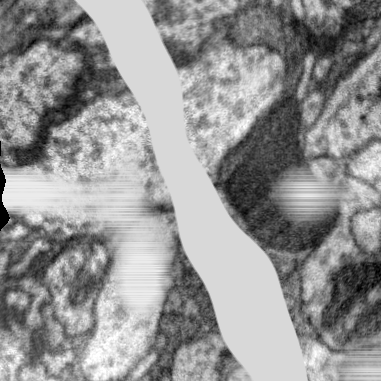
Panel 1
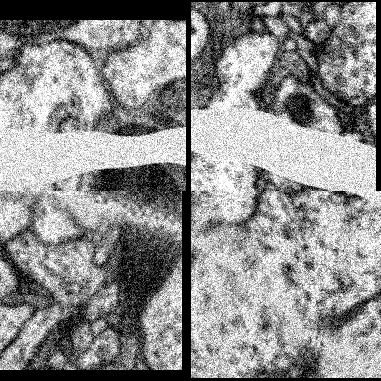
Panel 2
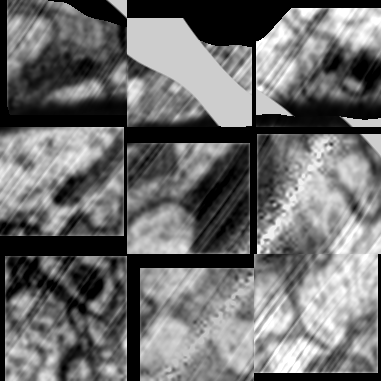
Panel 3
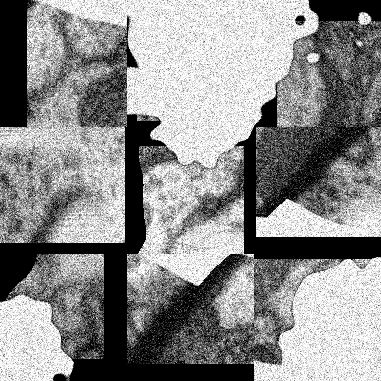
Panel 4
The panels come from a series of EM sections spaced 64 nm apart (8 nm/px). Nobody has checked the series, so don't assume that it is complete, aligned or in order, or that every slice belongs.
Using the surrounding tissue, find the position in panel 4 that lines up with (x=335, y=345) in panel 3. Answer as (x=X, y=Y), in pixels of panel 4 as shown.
(x=116, y=63)

